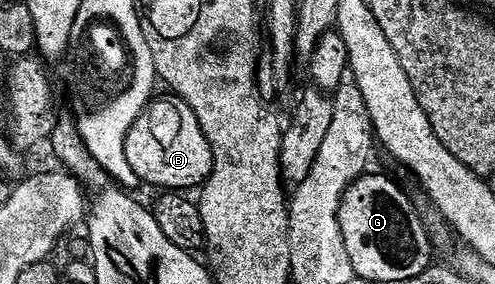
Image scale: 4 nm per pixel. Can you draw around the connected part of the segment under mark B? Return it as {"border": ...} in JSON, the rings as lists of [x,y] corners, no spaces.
{"border":[[[164,94],[161,100],[153,99],[134,122],[126,138],[126,162],[130,162],[137,181],[160,188],[156,190],[192,190],[188,188],[199,189],[207,182],[212,172],[212,151],[194,110],[177,96]]]}

